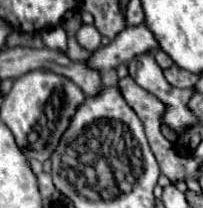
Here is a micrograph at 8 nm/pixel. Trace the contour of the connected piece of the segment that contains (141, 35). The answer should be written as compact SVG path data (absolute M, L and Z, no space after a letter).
M146 25L126 27L116 35L114 41L110 41L110 45L92 51L92 57L86 61L86 65L96 71L110 71L120 63L128 63L132 57L148 53L152 49L158 49L158 45L152 33L148 33Z

